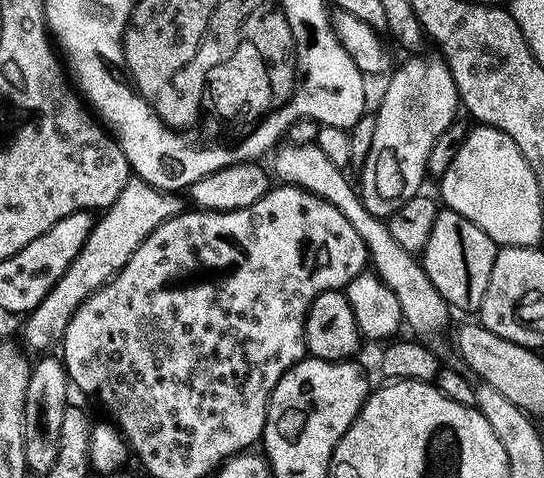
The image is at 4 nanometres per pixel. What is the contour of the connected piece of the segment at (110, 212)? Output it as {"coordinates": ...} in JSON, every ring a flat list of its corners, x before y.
{"coordinates":[[133,177,123,185,119,197,111,206,104,208,102,219,93,224,93,232,87,237,83,249,77,254,67,273,54,285,53,291,43,297,41,304,28,312,23,323,23,335,35,350,41,351,53,338,64,336,65,326,71,321,75,309,88,295,104,287,114,275,118,275,127,261,139,249,141,242,155,230,160,223,180,215,185,209,182,196,174,192,158,191,150,183]]}

